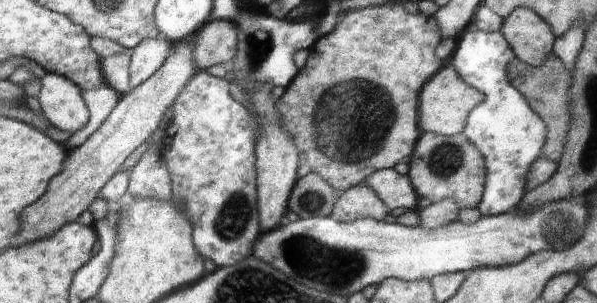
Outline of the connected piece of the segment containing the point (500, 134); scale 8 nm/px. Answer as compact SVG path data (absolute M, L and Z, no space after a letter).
M473 28L466 32L452 54L451 66L485 95L485 100L468 116L464 133L484 154L487 163L487 188L478 206L482 216L509 213L524 201L525 185L533 161L541 156L547 128L543 120L529 108L527 99L515 90L507 76L507 66L516 57L512 45L501 31L485 32Z

